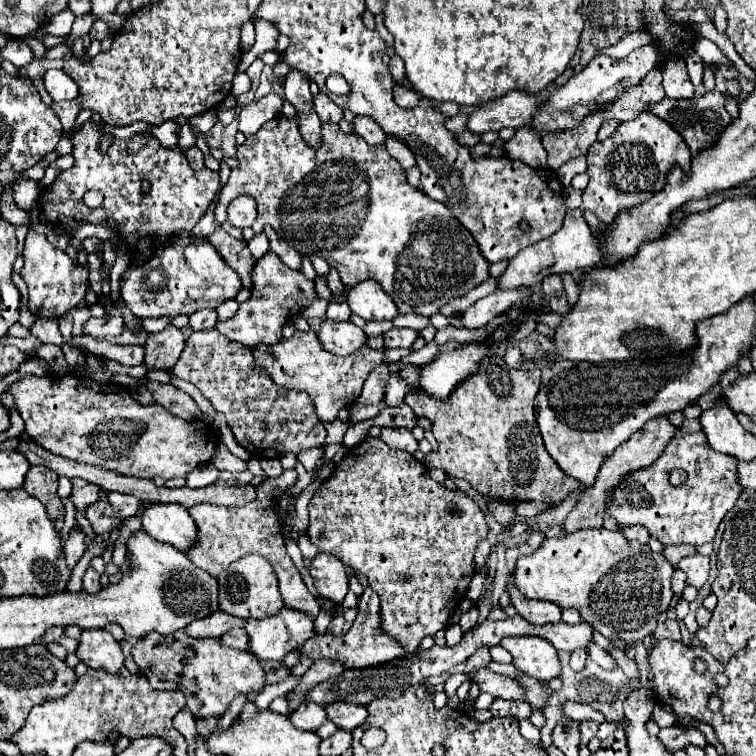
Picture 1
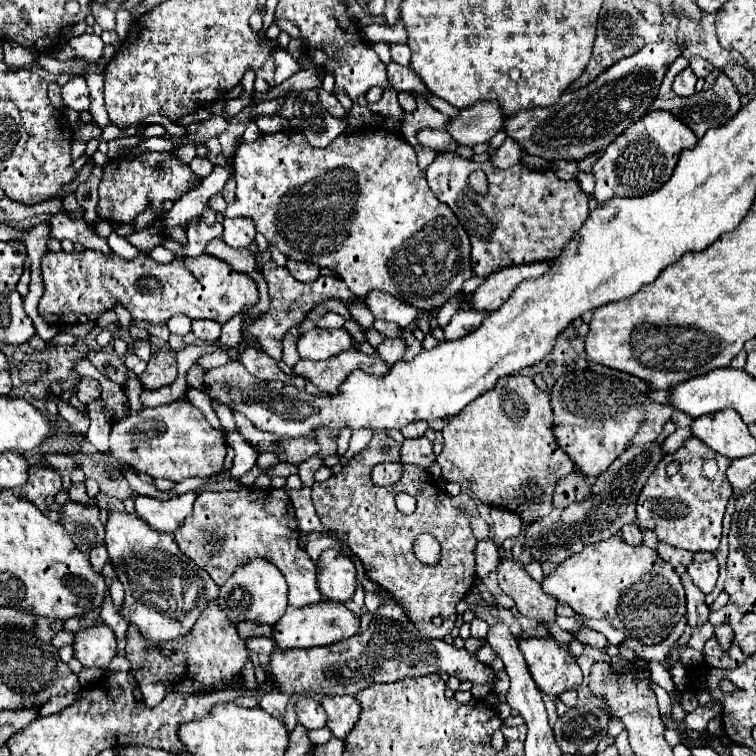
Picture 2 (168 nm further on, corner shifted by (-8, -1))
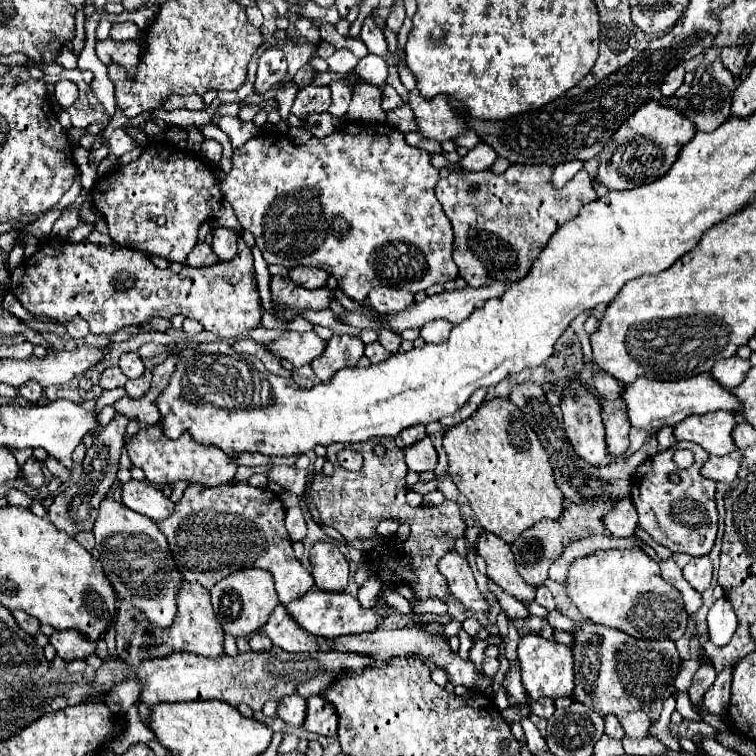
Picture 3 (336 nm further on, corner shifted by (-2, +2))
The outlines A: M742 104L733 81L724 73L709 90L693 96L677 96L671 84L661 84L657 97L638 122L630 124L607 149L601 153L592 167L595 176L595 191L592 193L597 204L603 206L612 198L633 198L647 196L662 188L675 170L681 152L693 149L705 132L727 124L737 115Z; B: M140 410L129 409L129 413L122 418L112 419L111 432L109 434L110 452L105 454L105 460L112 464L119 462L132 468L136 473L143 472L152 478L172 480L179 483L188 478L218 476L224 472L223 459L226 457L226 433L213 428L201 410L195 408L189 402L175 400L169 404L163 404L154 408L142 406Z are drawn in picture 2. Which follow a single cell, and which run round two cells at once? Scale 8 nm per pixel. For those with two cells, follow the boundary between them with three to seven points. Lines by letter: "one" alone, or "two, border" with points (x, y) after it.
A: two, border (649, 112), (655, 109), (669, 111), (688, 127), (697, 139)
B: one

